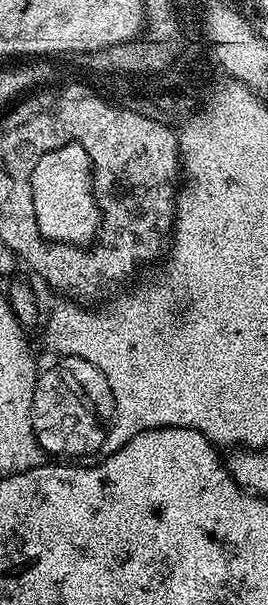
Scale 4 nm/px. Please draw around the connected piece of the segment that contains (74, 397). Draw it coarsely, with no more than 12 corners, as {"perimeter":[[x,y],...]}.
{"perimeter":[[81,356],[37,375],[32,429],[58,458],[94,453],[115,415]]}

